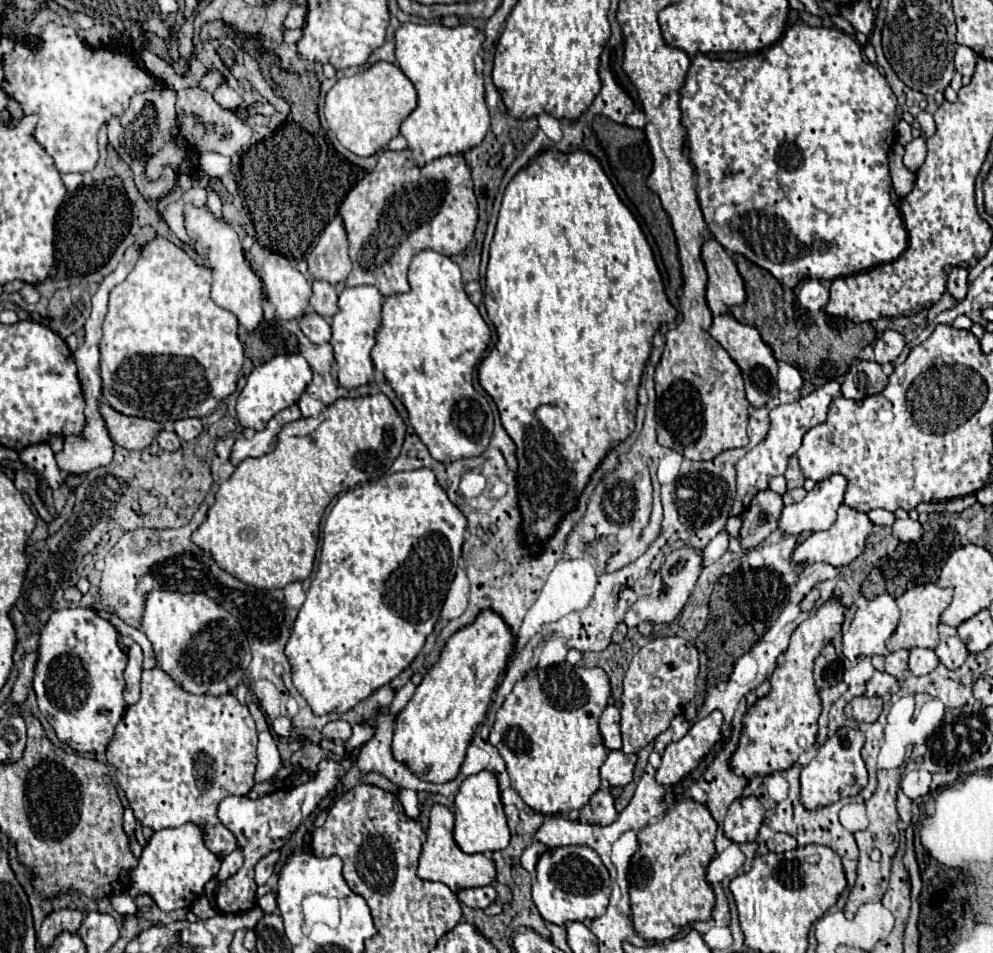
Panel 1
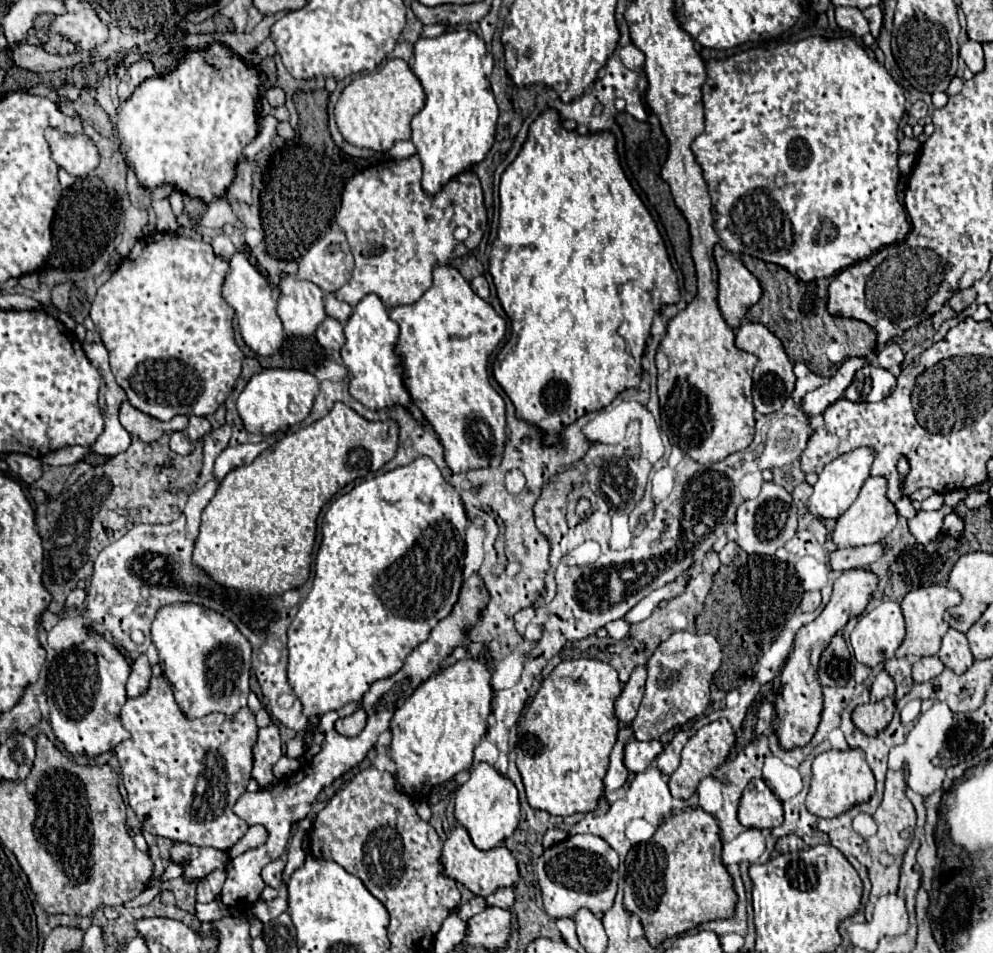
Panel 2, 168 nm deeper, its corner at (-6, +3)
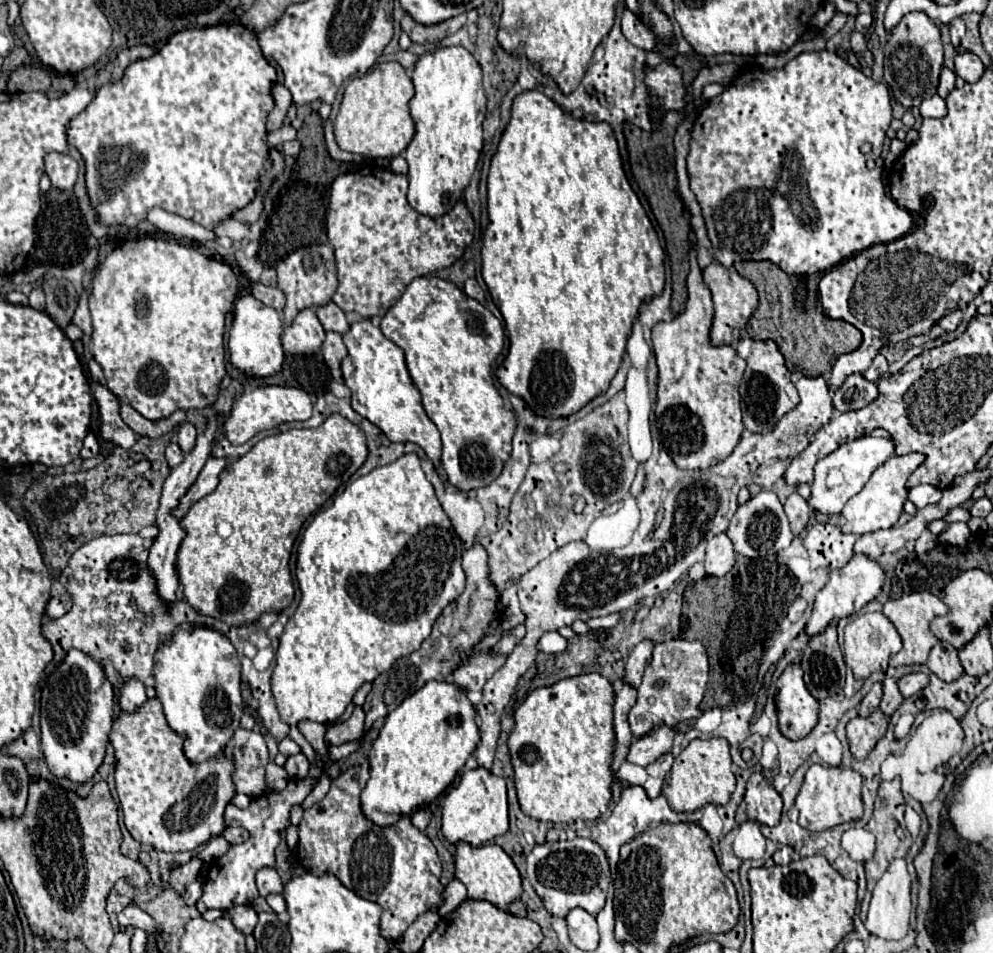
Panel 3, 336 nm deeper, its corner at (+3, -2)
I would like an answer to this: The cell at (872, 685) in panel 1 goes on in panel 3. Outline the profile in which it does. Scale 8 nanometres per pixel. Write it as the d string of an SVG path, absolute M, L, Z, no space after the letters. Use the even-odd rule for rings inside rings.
M875 683L871 687L871 691L863 697L861 705L859 705L859 715L861 717L869 717L873 711L879 709L879 703L881 703L881 697L883 697L883 685L881 683Z

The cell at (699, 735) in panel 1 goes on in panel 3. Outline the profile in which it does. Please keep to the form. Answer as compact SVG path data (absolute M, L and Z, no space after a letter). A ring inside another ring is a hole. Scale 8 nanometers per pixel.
M693 739L675 759L669 775L665 777L663 795L673 811L699 811L705 805L727 805L735 791L733 763L729 743L725 739Z

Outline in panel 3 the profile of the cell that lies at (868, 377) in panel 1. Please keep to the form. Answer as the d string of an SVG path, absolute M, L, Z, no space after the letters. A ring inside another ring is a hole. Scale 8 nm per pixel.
M857 373L857 375L851 375L849 379L845 379L845 383L841 387L837 387L837 391L833 395L833 407L841 413L855 411L855 409L869 405L877 395L879 395L877 385Z

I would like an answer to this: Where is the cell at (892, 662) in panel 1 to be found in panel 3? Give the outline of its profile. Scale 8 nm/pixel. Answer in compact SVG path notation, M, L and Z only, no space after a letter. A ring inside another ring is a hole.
M885 679L883 681L883 691L885 693L883 693L883 699L881 699L881 711L891 717L903 701L903 695L899 693L899 687L897 687L897 679Z

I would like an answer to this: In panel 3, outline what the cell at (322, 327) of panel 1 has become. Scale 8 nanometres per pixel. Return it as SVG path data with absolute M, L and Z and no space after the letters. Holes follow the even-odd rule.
M329 331L327 337L325 337L325 341L323 341L321 353L323 353L325 363L329 365L329 369L331 369L333 373L339 373L339 369L341 369L341 361L343 361L345 355L347 355L347 347L343 345L341 335Z

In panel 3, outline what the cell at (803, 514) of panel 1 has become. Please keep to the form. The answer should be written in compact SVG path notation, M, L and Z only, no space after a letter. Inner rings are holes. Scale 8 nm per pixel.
M863 435L861 439L855 439L851 443L841 445L837 451L833 451L825 459L817 461L817 465L815 465L815 481L811 485L809 505L815 511L821 511L825 515L841 513L845 503L863 489L863 485L869 481L873 471L877 467L881 467L893 453L895 453L893 437Z

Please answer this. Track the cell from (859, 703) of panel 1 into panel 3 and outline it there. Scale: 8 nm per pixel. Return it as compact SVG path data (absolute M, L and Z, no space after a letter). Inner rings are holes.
M875 711L869 717L855 717L847 723L847 739L851 747L853 759L861 761L865 759L877 741L885 735L889 725L889 717L885 717L881 711Z

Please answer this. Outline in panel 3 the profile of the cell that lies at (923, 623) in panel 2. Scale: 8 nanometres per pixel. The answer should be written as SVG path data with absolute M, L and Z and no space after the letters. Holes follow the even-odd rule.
M921 591L921 593L911 593L911 595L903 595L901 599L889 599L885 605L883 605L883 615L895 625L897 633L901 635L903 639L903 649L891 657L891 663L893 665L919 665L919 663L927 663L927 657L929 657L929 651L931 647L939 641L931 629L929 629L929 623L933 617L939 617L939 615L945 615L949 609L945 607L945 603L927 593L927 591Z

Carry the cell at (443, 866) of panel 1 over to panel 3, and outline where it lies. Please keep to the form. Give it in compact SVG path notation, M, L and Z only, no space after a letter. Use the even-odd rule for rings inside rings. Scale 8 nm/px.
M457 843L455 851L455 877L467 887L467 897L469 899L485 899L493 903L499 909L507 909L509 903L521 897L523 887L521 887L521 875L511 861L511 857L495 843L481 845L481 847L471 847L469 843Z

